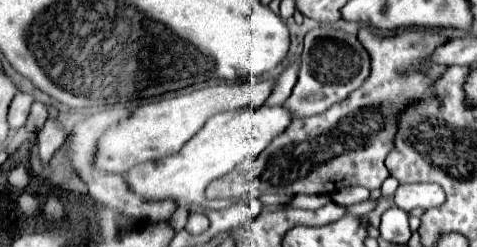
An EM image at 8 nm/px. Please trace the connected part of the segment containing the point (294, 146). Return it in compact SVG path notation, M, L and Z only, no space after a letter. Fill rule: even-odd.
M361 27L359 41L371 57L371 72L361 89L339 101L321 115L295 119L283 133L279 133L269 147L253 161L243 161L225 177L209 185L209 199L231 197L261 197L263 193L279 195L331 195L343 185L361 185L369 191L379 189L389 177L383 165L387 153L393 149L393 135L397 115L405 101L413 101L427 93L431 77L439 77L445 67L431 67L427 73L407 71L409 65L433 53L445 39L437 29L401 29L379 33L371 27Z

